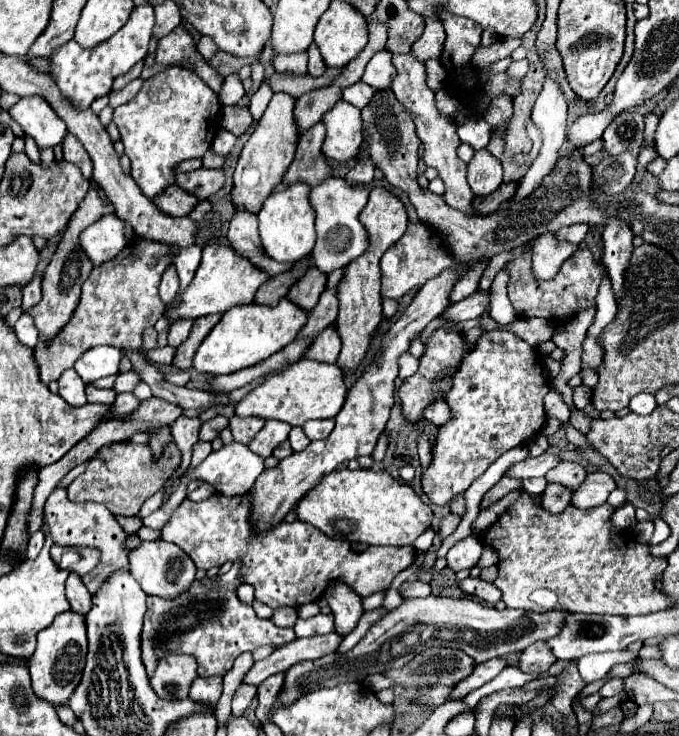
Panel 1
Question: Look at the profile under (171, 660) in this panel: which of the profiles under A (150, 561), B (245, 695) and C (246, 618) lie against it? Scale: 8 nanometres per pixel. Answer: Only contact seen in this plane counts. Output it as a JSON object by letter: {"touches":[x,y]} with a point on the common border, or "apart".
{"A":"apart","B":"apart","C":{"touches":[178,652]}}

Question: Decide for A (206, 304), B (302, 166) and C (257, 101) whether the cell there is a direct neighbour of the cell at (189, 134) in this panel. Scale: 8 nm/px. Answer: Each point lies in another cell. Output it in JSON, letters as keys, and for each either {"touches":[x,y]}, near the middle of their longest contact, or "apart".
{"A":"apart","B":"apart","C":"apart"}

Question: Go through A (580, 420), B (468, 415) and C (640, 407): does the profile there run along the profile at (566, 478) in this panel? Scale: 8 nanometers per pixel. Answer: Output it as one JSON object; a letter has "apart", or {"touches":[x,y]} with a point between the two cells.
{"A":"apart","B":"apart","C":"apart"}

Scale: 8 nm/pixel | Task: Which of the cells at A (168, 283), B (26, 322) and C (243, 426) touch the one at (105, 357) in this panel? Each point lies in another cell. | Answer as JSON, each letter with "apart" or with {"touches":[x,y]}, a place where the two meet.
{"A":"apart","B":"apart","C":"apart"}

